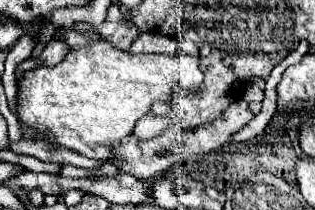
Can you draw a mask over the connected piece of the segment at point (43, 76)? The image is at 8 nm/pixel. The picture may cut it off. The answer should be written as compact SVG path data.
M99 40L83 50L71 50L57 66L39 66L29 70L19 84L19 120L39 130L45 140L75 150L87 158L111 160L121 140L133 132L141 116L151 114L155 102L171 104L177 88L183 88L189 98L195 98L203 82L201 56L165 56L165 54L129 54L115 50L107 40Z

